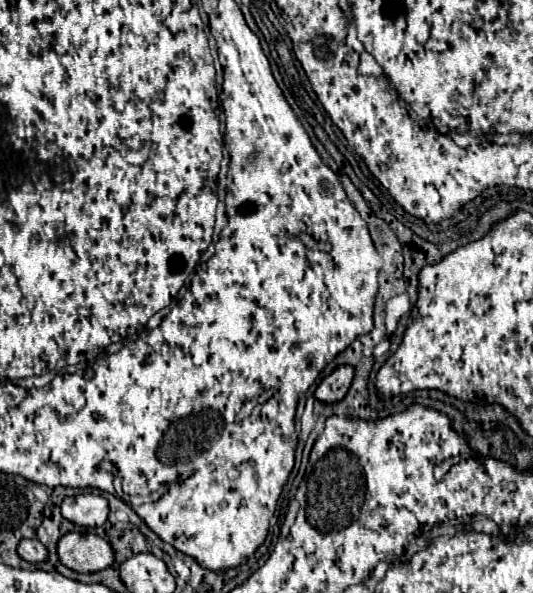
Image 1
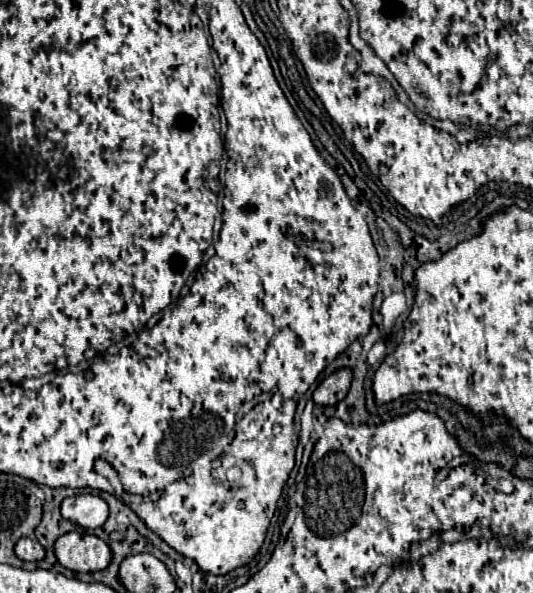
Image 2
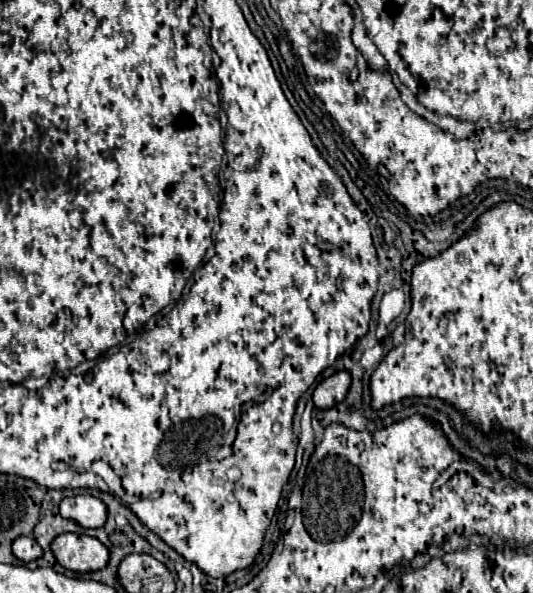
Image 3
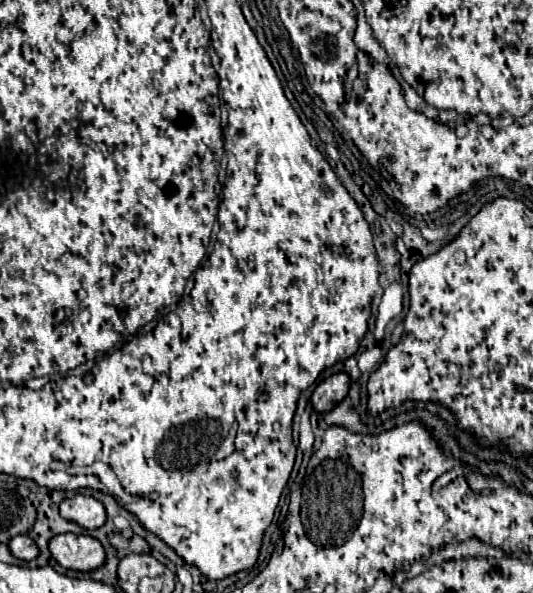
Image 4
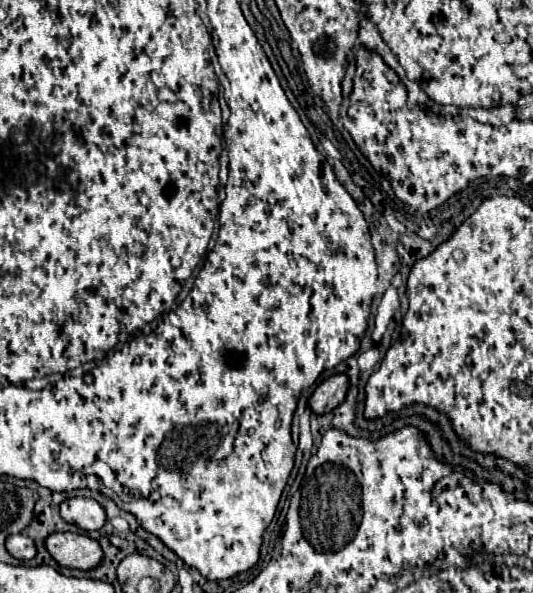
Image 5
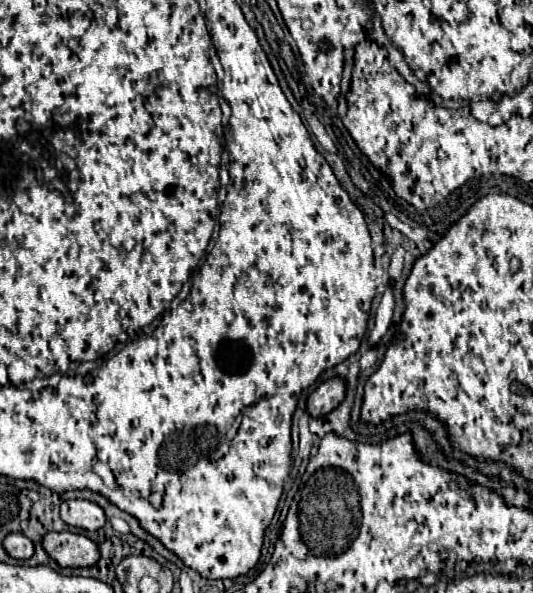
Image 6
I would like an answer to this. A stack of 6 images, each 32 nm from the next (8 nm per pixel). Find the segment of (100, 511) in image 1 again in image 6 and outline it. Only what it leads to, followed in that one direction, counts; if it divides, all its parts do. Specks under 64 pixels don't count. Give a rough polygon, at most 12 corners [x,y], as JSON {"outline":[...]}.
{"outline":[[74,498],[60,504],[66,524],[100,530],[104,510],[90,500]]}

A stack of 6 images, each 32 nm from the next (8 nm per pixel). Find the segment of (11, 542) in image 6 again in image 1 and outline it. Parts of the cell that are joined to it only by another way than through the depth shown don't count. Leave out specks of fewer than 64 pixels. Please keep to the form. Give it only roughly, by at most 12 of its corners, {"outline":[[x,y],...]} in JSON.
{"outline":[[36,538],[22,540],[18,552],[28,562],[48,560],[46,546]]}

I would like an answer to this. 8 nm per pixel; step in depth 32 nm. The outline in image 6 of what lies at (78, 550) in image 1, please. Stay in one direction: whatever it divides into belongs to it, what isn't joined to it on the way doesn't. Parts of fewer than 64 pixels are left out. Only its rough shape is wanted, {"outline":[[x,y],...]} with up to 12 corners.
{"outline":[[48,532],[44,550],[70,568],[100,560],[94,540],[72,532]]}

